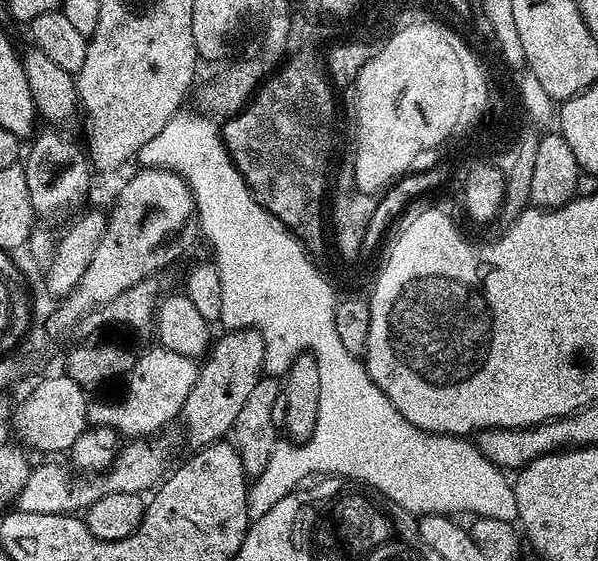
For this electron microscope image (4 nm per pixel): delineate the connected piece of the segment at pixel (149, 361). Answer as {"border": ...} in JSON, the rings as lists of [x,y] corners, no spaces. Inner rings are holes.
{"border":[[[162,347],[154,348],[136,356],[135,365],[125,378],[127,394],[120,401],[88,404],[87,419],[92,426],[113,428],[127,439],[147,439],[182,414],[185,399],[189,399],[189,391],[193,391],[193,383],[197,383],[199,365],[196,358],[177,355],[177,351]]]}

